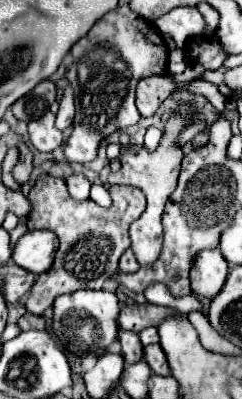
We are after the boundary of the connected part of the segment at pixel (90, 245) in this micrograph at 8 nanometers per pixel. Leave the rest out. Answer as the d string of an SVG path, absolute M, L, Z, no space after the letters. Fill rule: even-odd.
M43 175L29 191L29 201L33 203L33 211L27 217L29 229L49 229L59 237L59 249L55 255L55 263L49 271L37 275L35 285L31 287L31 295L25 303L29 313L49 313L55 297L63 293L73 293L79 289L101 289L109 277L117 271L117 261L121 253L129 247L129 225L141 217L145 211L145 195L137 187L115 185L113 207L101 209L97 203L75 201L67 193L67 185L61 177Z

